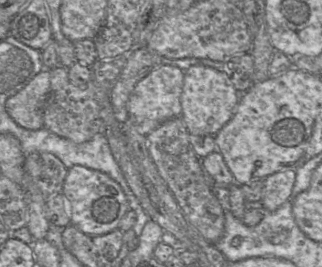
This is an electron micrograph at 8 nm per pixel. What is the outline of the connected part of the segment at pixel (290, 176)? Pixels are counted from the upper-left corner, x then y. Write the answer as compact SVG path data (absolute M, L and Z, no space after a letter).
M283 170L264 178L262 196L263 208L275 211L286 200L290 199L296 179L295 170Z

